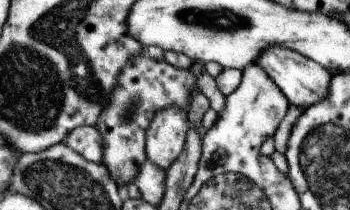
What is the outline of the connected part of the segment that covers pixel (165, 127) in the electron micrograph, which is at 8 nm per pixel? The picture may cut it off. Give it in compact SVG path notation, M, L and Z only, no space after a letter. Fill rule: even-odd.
M173 106L156 112L146 136L148 159L167 171L184 151L191 127L184 108Z

